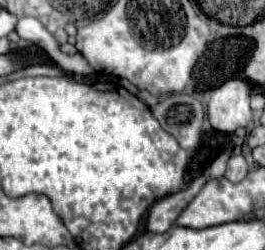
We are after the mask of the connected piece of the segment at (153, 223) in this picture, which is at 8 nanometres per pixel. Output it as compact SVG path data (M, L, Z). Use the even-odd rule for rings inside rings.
M201 175L187 189L155 201L153 207L149 209L149 215L147 215L147 231L165 233L175 223L175 219L185 209L185 205L199 193L199 189L205 185L205 181L207 179Z

